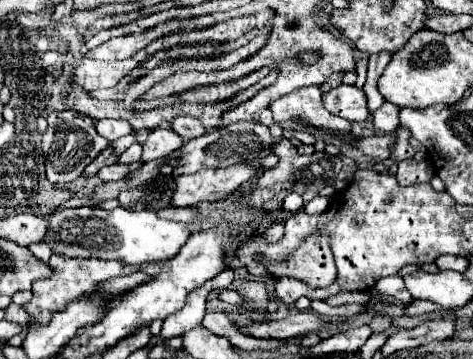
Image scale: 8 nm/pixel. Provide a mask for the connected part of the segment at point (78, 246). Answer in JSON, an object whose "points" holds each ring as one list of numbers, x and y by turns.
{"points":[[63,208,53,210,47,220,49,228,45,234,45,244,49,244,53,254,61,254,65,258,93,256,103,260,121,260,125,264,159,262,173,258,189,236,187,224,163,220,151,210,133,212,125,208]]}

